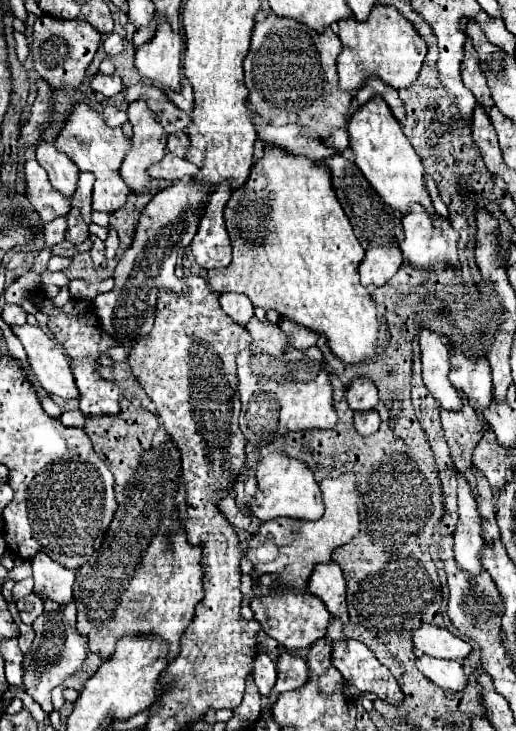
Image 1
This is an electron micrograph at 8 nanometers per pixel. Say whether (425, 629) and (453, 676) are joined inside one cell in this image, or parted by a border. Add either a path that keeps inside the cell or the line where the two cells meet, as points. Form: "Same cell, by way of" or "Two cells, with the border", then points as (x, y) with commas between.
Two cells, with the border (417, 655), (432, 655), (441, 659), (452, 659), (462, 662)

